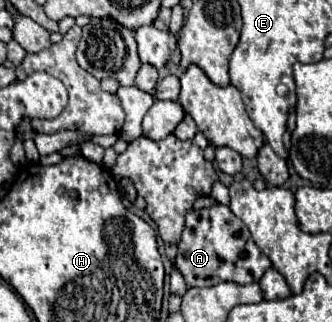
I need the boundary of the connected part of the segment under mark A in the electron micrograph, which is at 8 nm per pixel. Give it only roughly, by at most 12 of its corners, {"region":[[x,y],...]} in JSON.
{"region":[[221,203],[189,211],[175,265],[187,287],[247,285],[271,267]]}

